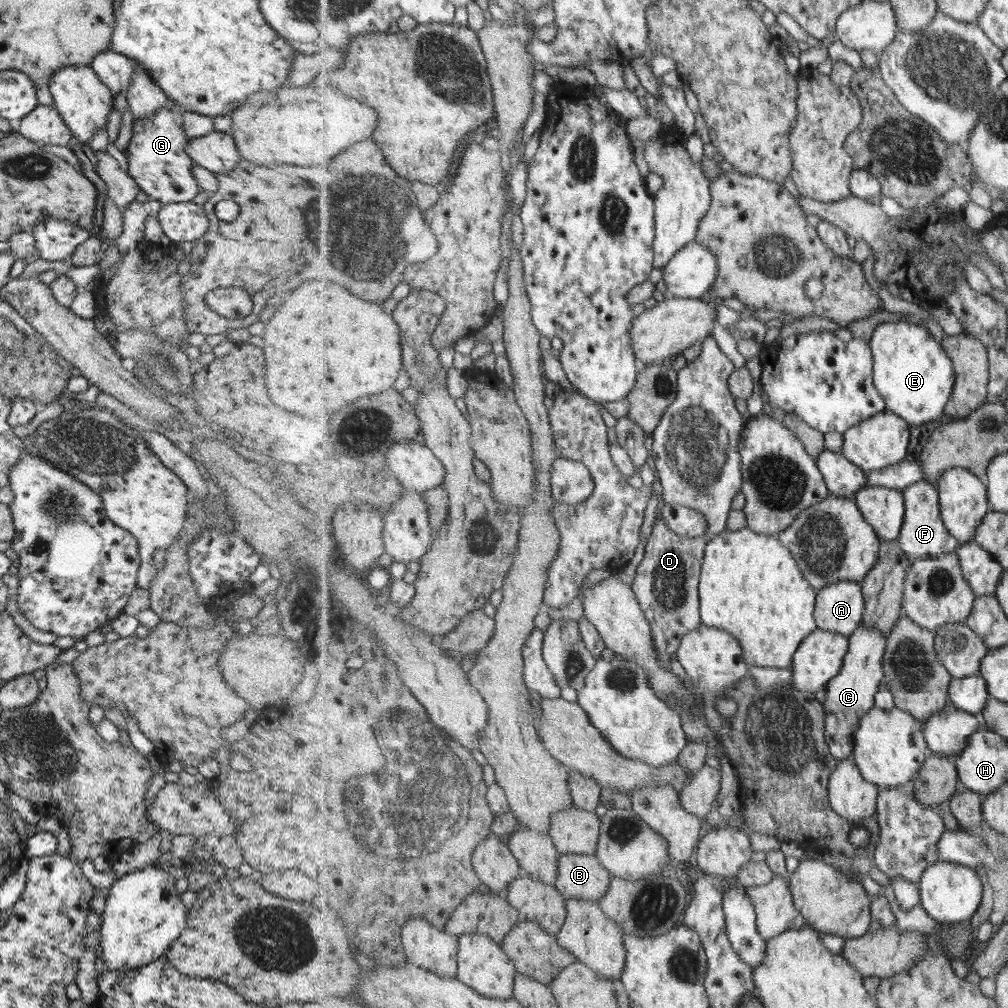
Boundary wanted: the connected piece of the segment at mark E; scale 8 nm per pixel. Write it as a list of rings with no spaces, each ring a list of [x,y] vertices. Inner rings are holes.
[[[900,321],[896,324],[880,324],[872,334],[870,345],[874,354],[874,385],[885,399],[887,410],[896,412],[901,418],[907,419],[909,424],[917,426],[941,418],[954,393],[957,376],[953,360],[942,343],[937,342],[923,325]]]

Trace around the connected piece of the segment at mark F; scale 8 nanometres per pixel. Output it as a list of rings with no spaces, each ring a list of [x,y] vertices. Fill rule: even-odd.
[[[923,479],[903,489],[903,492],[906,498],[906,520],[897,539],[908,557],[913,561],[920,561],[956,552],[961,543],[950,533],[943,520],[937,486]]]

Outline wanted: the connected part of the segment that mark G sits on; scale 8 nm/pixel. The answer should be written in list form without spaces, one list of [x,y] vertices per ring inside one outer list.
[[[159,108],[155,114],[144,119],[135,119],[131,126],[132,135],[122,151],[127,161],[126,173],[144,192],[148,199],[163,203],[189,202],[200,188],[191,174],[193,160],[184,151],[188,136],[180,121],[180,111]]]

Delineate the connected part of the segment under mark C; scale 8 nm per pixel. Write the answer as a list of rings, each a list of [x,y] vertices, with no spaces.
[[[862,624],[850,636],[850,650],[844,667],[827,685],[824,706],[826,711],[826,738],[830,751],[839,760],[847,760],[854,754],[854,734],[859,730],[862,716],[876,706],[876,694],[885,678],[883,659],[887,648],[887,634]]]

